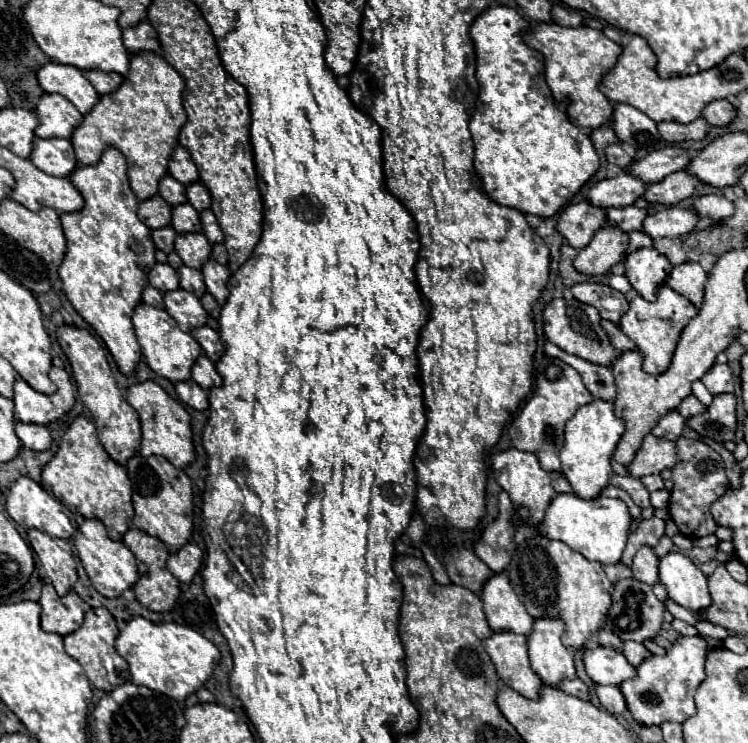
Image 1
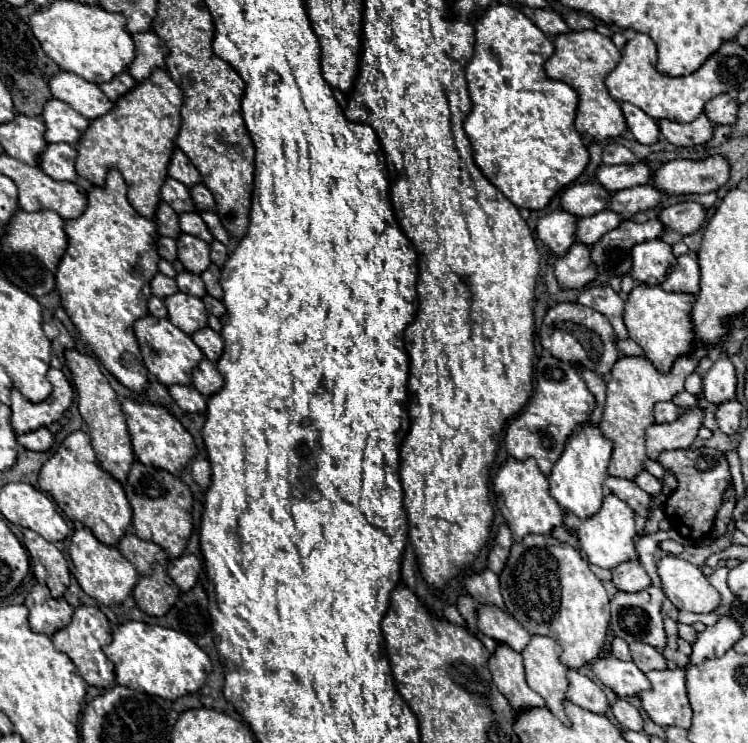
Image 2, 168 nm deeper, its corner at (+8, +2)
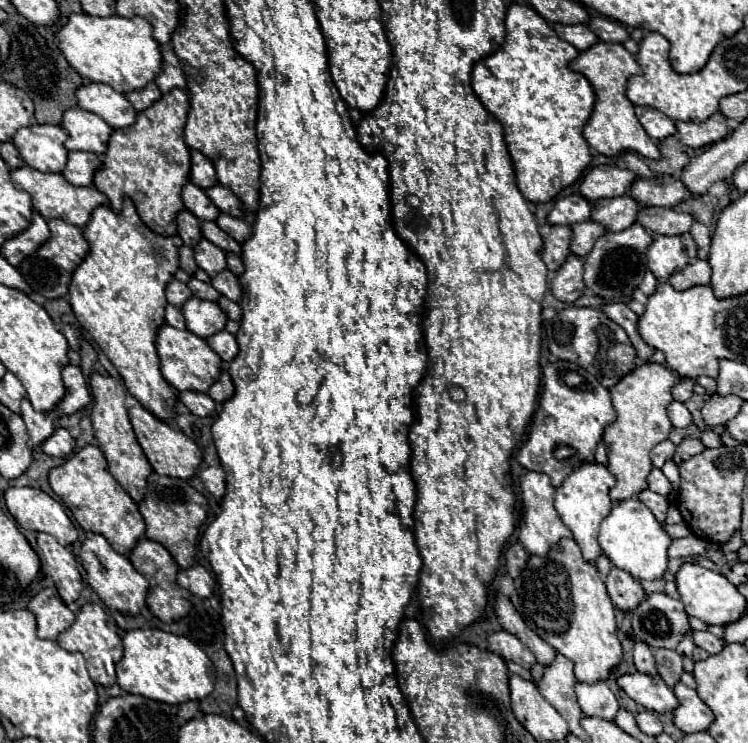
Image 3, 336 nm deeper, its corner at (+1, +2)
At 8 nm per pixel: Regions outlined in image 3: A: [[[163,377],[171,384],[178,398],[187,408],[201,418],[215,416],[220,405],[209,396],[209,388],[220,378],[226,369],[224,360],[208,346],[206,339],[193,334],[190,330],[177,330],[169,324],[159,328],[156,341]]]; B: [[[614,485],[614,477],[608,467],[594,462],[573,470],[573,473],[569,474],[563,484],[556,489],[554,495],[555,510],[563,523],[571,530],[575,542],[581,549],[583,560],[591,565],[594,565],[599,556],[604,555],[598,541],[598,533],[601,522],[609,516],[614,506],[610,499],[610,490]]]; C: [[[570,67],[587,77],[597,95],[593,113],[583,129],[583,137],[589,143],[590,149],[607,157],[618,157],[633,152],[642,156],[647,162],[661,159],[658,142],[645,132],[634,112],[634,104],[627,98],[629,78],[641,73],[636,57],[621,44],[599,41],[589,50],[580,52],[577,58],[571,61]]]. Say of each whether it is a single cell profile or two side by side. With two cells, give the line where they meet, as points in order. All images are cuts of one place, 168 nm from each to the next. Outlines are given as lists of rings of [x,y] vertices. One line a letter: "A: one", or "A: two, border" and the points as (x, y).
A: two, border (177, 393), (184, 390), (207, 393)
B: one
C: one

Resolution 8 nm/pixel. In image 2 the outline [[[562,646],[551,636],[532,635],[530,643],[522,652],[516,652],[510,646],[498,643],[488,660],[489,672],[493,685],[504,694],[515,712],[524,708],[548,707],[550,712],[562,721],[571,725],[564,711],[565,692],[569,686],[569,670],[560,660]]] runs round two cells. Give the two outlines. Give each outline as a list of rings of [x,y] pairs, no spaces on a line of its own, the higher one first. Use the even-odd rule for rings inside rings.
[[[532,635],[530,643],[527,643],[526,648],[521,653],[523,656],[525,680],[528,687],[542,697],[546,707],[558,720],[562,721],[564,725],[571,725],[563,705],[565,702],[565,692],[569,686],[569,680],[567,679],[569,670],[559,658],[562,655],[560,643],[551,636]]]
[[[498,643],[490,655],[488,668],[493,685],[504,694],[515,712],[524,708],[546,707],[542,697],[527,685],[521,652]]]

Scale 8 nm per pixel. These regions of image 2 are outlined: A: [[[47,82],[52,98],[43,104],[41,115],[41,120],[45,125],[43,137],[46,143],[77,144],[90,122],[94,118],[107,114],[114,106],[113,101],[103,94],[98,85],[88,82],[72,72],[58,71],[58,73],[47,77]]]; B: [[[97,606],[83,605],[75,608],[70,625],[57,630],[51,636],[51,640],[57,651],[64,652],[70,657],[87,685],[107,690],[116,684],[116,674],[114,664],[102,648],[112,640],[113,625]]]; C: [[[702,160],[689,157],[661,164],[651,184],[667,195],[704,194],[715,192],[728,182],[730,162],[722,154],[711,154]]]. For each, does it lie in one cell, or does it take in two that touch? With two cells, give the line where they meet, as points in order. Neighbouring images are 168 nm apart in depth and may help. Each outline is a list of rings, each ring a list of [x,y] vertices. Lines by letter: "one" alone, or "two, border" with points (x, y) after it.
A: two, border (52, 97), (65, 101), (91, 120)
B: one
C: one

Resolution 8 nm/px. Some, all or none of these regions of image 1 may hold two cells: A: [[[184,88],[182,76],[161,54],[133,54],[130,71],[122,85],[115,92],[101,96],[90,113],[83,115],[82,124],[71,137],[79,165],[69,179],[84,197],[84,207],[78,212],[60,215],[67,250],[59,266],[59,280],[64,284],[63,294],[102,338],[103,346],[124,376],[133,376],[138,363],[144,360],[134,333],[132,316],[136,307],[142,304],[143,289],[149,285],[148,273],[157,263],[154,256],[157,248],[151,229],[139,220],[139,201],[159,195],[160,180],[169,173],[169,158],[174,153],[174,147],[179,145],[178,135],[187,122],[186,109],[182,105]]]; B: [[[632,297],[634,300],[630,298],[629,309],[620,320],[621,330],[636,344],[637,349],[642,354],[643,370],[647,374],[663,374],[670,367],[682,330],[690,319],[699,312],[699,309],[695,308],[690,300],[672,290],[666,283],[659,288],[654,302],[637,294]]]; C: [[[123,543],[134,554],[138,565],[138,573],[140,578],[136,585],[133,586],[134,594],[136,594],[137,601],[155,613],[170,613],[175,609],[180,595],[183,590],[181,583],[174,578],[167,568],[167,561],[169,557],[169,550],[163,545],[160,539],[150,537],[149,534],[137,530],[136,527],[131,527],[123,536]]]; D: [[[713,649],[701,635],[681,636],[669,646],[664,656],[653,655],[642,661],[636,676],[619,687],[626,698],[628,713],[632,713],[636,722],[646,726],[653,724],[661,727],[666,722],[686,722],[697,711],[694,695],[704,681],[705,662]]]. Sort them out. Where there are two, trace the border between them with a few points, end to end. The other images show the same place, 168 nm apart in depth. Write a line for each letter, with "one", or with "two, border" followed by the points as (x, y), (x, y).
A: two, border (79, 165), (96, 163), (108, 147), (114, 147), (127, 161), (128, 180), (138, 201)
B: one
C: one
D: one

